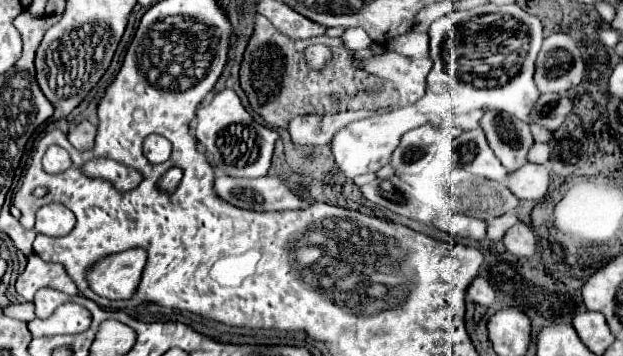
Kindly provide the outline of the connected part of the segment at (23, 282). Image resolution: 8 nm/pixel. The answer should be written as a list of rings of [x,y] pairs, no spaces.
[[[30,254],[26,270],[16,280],[16,292],[24,300],[32,302],[36,290],[44,288],[44,286],[58,288],[58,290],[62,290],[62,292],[66,292],[70,296],[80,294],[76,282],[68,276],[68,272],[66,272],[66,268],[62,264],[48,264],[40,256]]]

